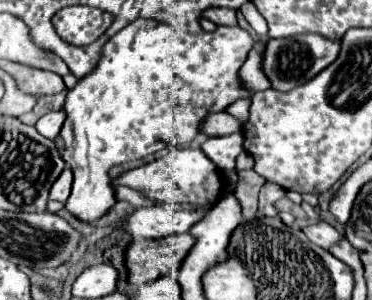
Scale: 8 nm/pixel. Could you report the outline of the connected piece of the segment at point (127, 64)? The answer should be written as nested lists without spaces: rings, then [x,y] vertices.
[[[141,18],[109,38],[93,72],[81,78],[75,88],[67,92],[67,100],[63,106],[67,114],[61,128],[61,138],[65,140],[67,148],[63,158],[73,170],[73,190],[69,200],[65,202],[65,208],[77,220],[91,226],[117,202],[107,174],[113,164],[145,158],[163,150],[165,146],[187,144],[201,132],[207,116],[215,112],[225,112],[237,100],[249,100],[253,92],[241,86],[239,68],[243,66],[251,48],[251,34],[239,26],[217,26],[215,32],[189,34],[183,30],[175,30],[169,24]]]

